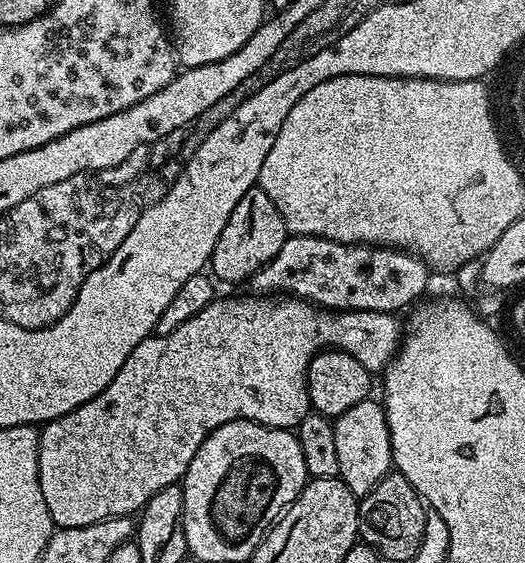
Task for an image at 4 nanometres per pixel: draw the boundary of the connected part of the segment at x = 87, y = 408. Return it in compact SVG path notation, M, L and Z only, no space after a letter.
M247 293L240 295L237 299L213 298L202 313L190 317L190 321L182 321L174 333L157 335L155 333L148 336L139 343L126 357L126 365L118 369L114 381L98 393L86 405L78 405L70 413L58 417L54 421L43 424L40 431L40 448L38 449L38 477L42 485L42 497L46 501L46 509L50 509L50 517L57 528L62 527L85 527L94 525L103 519L119 519L121 517L132 517L143 511L144 507L158 493L158 489L175 487L183 480L186 469L190 469L190 461L194 461L194 453L206 441L206 437L214 429L226 425L235 419L249 419L255 423L261 423L267 427L282 427L285 429L295 429L300 426L300 422L310 414L310 404L308 401L308 366L310 361L318 352L325 349L339 349L350 353L358 361L362 361L362 369L373 373L383 372L384 368L392 362L400 345L402 338L402 323L391 311L337 311L335 309L325 309L317 307L316 304L308 302L307 299L297 299L295 297L269 297L259 293Z

